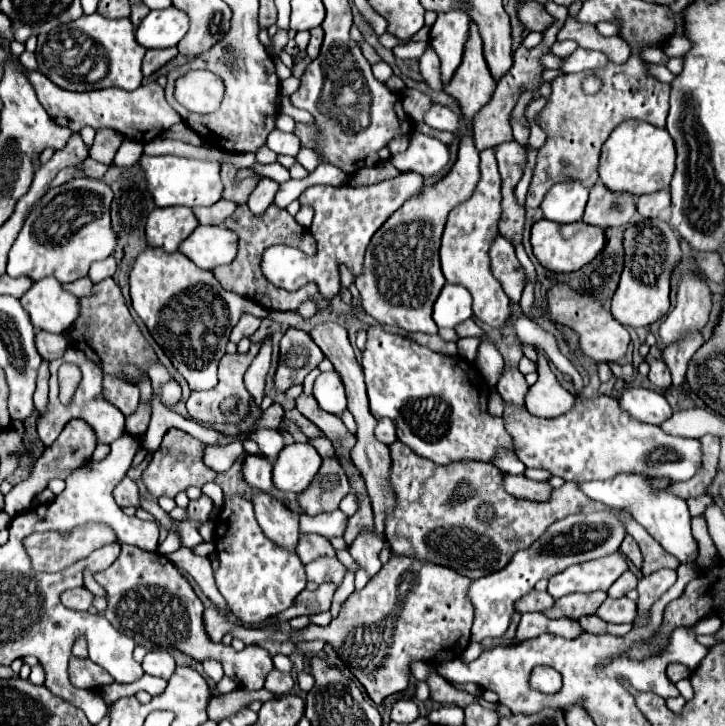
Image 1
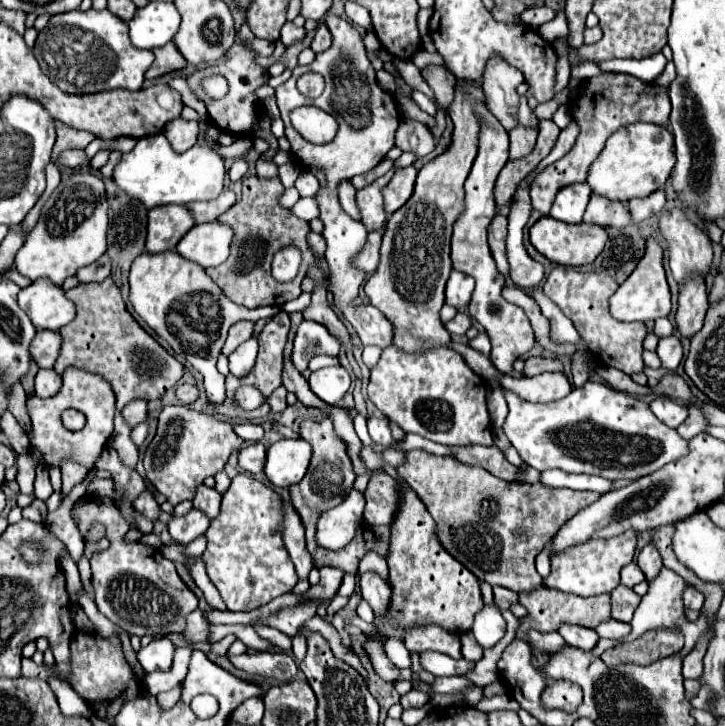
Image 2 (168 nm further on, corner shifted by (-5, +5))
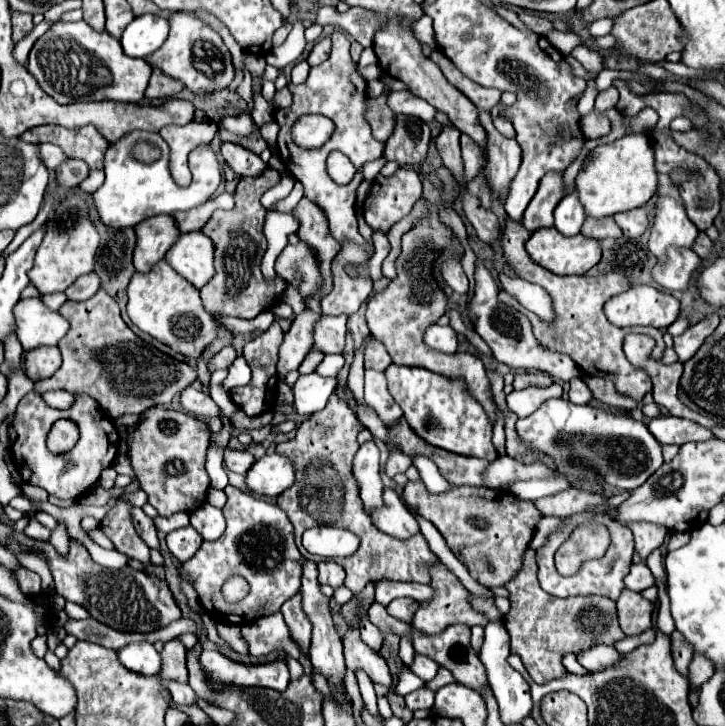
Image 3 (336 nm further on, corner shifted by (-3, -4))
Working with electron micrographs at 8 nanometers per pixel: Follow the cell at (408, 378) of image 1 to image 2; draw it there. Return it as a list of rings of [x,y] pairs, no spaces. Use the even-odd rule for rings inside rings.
[[[395,344],[383,348],[377,366],[371,368],[369,400],[403,432],[419,434],[447,446],[491,446],[491,418],[487,412],[487,384],[451,348],[403,352]]]

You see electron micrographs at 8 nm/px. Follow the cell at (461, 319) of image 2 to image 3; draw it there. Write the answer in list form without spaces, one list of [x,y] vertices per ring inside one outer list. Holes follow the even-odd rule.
[[[431,325],[425,331],[425,345],[431,349],[437,349],[441,353],[455,353],[457,351],[457,333],[447,325]]]

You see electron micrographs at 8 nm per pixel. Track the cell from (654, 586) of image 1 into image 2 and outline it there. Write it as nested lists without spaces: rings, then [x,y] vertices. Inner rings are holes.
[[[647,544],[647,546],[641,550],[637,564],[639,564],[639,568],[643,570],[647,582],[651,582],[651,580],[661,572],[661,568],[663,568],[663,560],[661,560],[661,556],[659,556],[659,552],[657,552],[657,548],[655,548],[653,544]]]

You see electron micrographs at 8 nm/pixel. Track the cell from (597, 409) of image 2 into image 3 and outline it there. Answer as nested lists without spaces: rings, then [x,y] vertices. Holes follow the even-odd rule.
[[[549,399],[529,417],[517,419],[517,433],[527,445],[547,453],[557,467],[565,469],[569,461],[579,459],[583,465],[599,471],[607,485],[623,491],[641,487],[663,465],[661,445],[645,423],[625,413],[613,415],[593,405],[575,405],[569,399]]]

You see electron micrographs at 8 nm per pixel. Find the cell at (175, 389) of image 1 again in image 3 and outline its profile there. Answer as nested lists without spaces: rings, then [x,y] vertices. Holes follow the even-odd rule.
[[[187,387],[181,393],[181,405],[191,415],[199,415],[199,417],[219,417],[221,415],[221,409],[217,407],[217,403],[209,395],[193,387]]]

